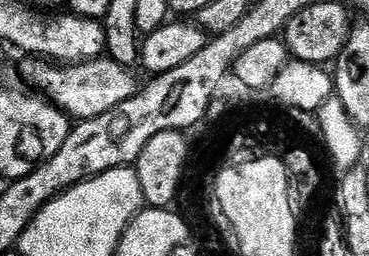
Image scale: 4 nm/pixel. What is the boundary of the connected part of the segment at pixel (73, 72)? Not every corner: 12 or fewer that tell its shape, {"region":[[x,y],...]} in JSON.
{"region":[[110,57],[60,65],[32,58],[23,75],[72,120],[136,95]]}

